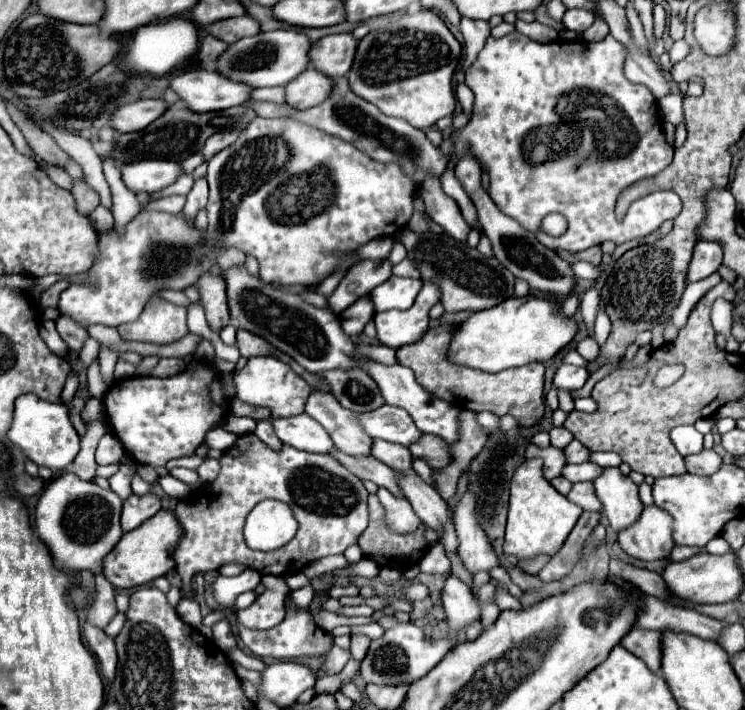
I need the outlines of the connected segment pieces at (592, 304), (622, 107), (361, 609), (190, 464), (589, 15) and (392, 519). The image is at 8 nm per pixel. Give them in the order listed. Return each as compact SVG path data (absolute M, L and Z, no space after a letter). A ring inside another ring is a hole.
M589 288L583 298L581 298L581 314L583 314L583 320L587 324L587 330L589 334L593 332L593 322L595 322L595 316L597 316L597 308L599 308L599 292L595 288Z
M511 32L503 38L493 38L489 36L483 50L479 52L477 60L473 62L473 66L465 72L465 84L473 90L475 94L475 104L473 104L473 116L469 120L469 124L459 130L455 136L455 154L457 158L469 150L471 154L475 154L481 162L481 166L485 166L489 170L489 176L491 176L491 184L489 184L489 196L493 198L493 202L501 208L501 212L505 212L507 216L515 218L521 226L525 226L529 232L535 232L539 234L539 242L543 246L547 246L549 250L553 252L559 252L559 250L567 250L567 252L581 252L581 250L587 250L591 246L597 246L597 244L603 244L605 240L611 240L615 244L623 244L627 240L635 240L635 238L643 238L651 232L655 232L665 220L673 220L679 216L681 212L681 200L675 192L671 190L657 190L657 192L651 192L649 196L643 196L635 202L631 202L627 214L623 220L617 220L615 218L615 200L617 196L631 184L643 180L643 178L653 178L657 176L661 170L665 170L671 160L673 160L673 146L667 144L665 136L663 136L663 122L661 122L661 116L657 114L659 112L659 106L657 106L657 98L649 92L649 88L641 86L641 84L633 84L625 78L623 74L623 64L625 64L625 58L627 58L627 48L617 42L613 36L607 36L605 40L601 42L565 42L565 40L555 40L555 42L549 42L549 44L539 44L519 32ZM551 212L559 212L567 218L569 222L569 228L563 236L559 238L553 238L553 236L547 236L545 232L539 230L541 226L541 220L551 214Z
M341 606L337 614L341 616L371 616L375 610L371 606Z
M194 454L193 456L189 457L175 458L173 460L169 460L169 462L165 464L165 468L170 471L176 467L183 467L196 471L201 462L203 462L203 458L199 458L199 456Z
M567 10L563 16L563 24L571 32L585 32L593 24L593 12L589 10Z
M379 488L377 496L385 508L385 516L391 530L397 530L399 534L407 534L407 530L415 530L421 524L405 498L393 496L387 488Z

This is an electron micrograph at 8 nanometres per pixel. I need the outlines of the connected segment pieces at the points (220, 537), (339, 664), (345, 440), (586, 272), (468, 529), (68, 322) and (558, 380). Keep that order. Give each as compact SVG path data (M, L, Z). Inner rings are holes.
M243 434L223 452L219 462L221 472L217 480L203 484L189 500L181 500L175 508L183 538L173 558L177 562L175 570L183 582L189 582L191 576L199 572L219 570L229 562L251 566L261 574L285 576L301 570L309 562L343 554L367 528L369 492L357 476L349 474L335 458L329 458L329 454L311 454L285 444L275 452L255 434ZM265 498L275 498L293 506L293 516L299 522L295 538L273 552L249 550L243 540L247 514Z
M333 646L333 650L329 652L323 668L319 668L315 672L315 676L321 678L321 676L327 676L327 674L339 674L343 670L343 666L347 664L349 658L351 658L351 654L347 650L341 650L339 646Z
M311 392L305 402L305 412L327 430L337 450L353 456L369 454L371 438L363 432L359 414L345 410L331 392Z
M577 262L577 264L573 264L571 268L573 268L573 274L575 274L577 278L595 280L595 278L599 276L599 270L597 270L593 264L589 264L589 262Z
M465 492L461 502L455 506L453 522L455 532L459 538L459 556L465 562L465 568L471 574L489 572L491 568L499 566L499 558L493 552L485 532L481 530L475 514L475 498L471 492Z
M59 316L57 318L57 332L61 334L61 338L67 342L67 346L73 350L73 352L79 352L83 348L83 342L85 338L89 336L87 330L77 324L75 320L67 318L67 316Z
M561 364L555 372L553 386L561 390L579 390L589 378L589 372L585 368L577 368L571 364Z

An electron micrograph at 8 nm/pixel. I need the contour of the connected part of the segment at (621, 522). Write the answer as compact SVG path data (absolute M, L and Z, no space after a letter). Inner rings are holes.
M603 468L601 476L593 480L593 486L603 504L603 514L615 532L637 520L637 514L641 514L637 484L629 476L623 476L619 468Z

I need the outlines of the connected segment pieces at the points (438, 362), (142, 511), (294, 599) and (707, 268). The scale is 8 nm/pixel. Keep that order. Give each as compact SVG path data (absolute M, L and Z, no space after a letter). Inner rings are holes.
M441 324L437 328L431 328L419 342L401 346L397 350L397 364L407 366L415 372L415 380L435 398L441 398L457 408L481 412L489 410L497 416L511 414L519 426L535 426L541 422L545 414L543 404L543 384L545 384L545 368L539 362L527 364L525 368L509 368L505 372L489 374L483 370L459 366L447 360L447 350L453 338L455 326L453 324Z
M151 492L145 494L145 496L131 494L123 502L123 514L121 514L121 528L123 528L123 532L135 530L145 520L149 520L151 516L155 516L159 510L161 510L159 496L155 496Z
M305 586L305 588L299 588L299 590L291 590L289 602L299 610L309 610L313 596L315 596L315 590L311 586Z
M697 242L693 250L693 258L687 268L687 284L703 280L717 272L721 266L721 246L709 242Z

